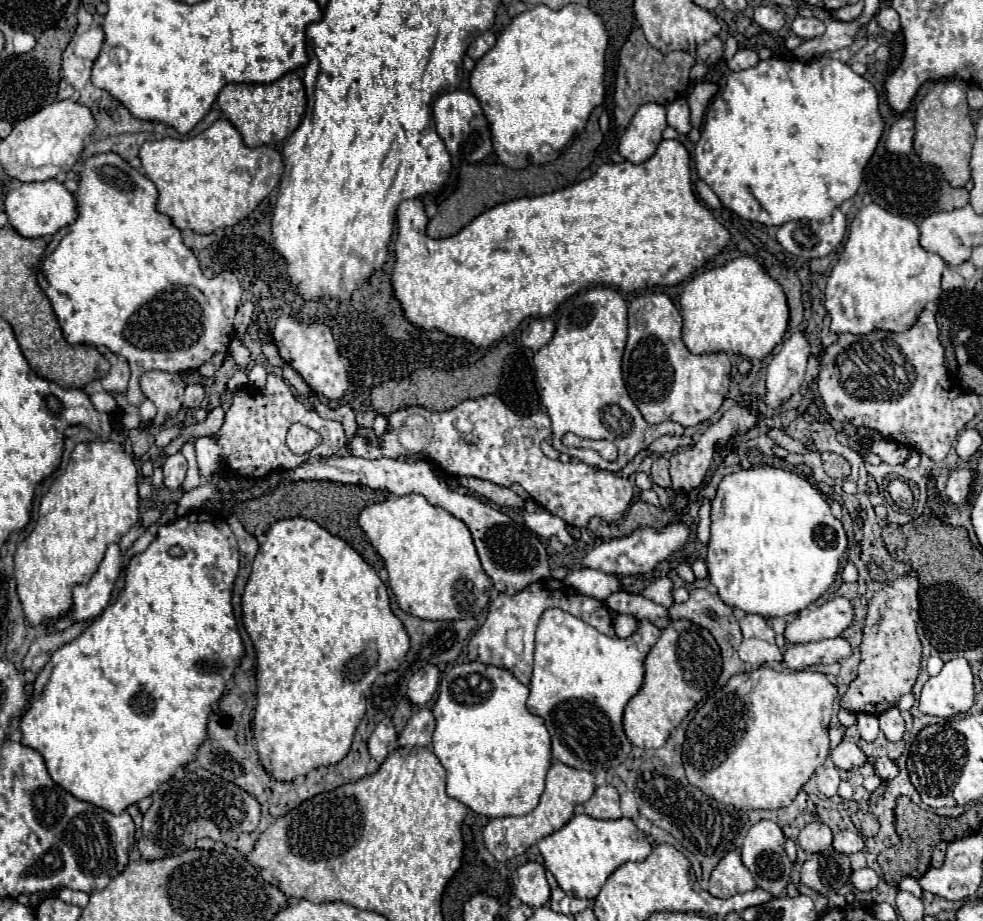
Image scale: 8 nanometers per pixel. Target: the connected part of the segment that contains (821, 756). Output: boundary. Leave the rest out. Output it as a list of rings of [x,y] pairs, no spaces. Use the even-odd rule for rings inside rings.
[[[759,667],[755,671],[733,675],[727,685],[717,691],[717,695],[709,697],[703,707],[699,707],[687,727],[683,763],[689,783],[705,791],[705,795],[717,799],[717,803],[733,805],[745,811],[773,811],[789,807],[801,787],[829,757],[827,729],[835,697],[835,685],[827,681],[827,675],[817,671],[777,673],[769,667]]]

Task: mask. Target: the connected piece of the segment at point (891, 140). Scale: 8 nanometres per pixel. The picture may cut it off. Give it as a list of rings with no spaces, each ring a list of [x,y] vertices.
[[[897,119],[885,139],[885,149],[889,153],[909,153],[913,147],[913,135],[915,135],[915,125],[913,119]]]

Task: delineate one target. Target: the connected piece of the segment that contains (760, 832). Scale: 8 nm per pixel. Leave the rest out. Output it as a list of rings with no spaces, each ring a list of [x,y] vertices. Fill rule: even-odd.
[[[773,821],[755,823],[743,841],[741,857],[747,869],[751,871],[757,887],[761,887],[763,891],[769,891],[773,897],[779,897],[785,891],[791,877],[791,861],[785,853],[785,835],[777,823]]]

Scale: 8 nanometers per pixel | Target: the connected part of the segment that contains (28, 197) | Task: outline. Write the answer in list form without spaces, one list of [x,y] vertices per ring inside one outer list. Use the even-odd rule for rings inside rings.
[[[49,179],[41,183],[23,183],[21,187],[9,191],[5,197],[5,213],[9,225],[21,237],[45,237],[57,233],[65,225],[71,225],[77,219],[77,205],[73,193],[69,193],[55,179]]]

